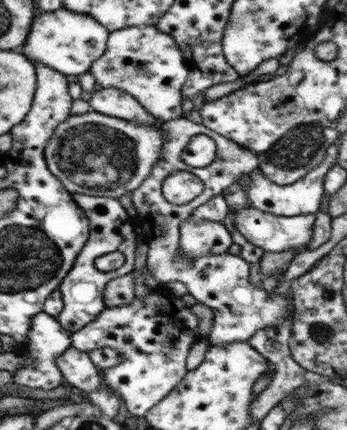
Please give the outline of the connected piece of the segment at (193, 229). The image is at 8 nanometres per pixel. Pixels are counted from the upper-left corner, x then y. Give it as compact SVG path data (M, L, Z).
M184 220L179 227L179 246L187 258L218 255L232 243L223 222Z

